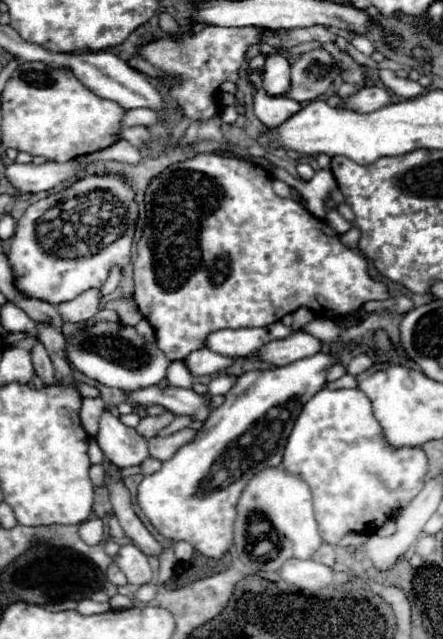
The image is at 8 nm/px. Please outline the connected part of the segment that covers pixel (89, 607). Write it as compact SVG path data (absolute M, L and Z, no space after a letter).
M81 600L75 608L79 614L83 616L89 616L89 614L99 614L99 612L107 612L109 610L109 604L99 604L99 602L93 602L93 600Z

